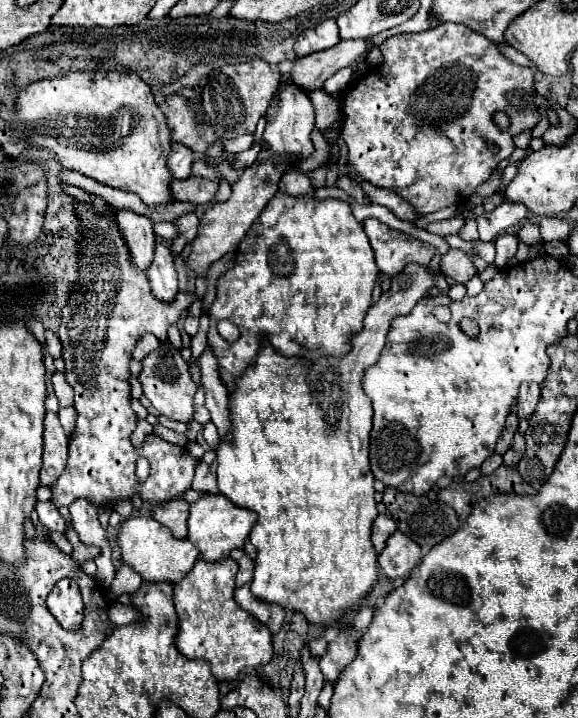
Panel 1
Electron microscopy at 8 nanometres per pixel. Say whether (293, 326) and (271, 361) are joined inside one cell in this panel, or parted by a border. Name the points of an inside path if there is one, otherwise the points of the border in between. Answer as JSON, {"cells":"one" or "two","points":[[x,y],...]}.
{"cells":"two","points":[[245,370],[249,366],[254,365],[261,344],[265,340],[268,340],[273,345],[273,348],[284,357],[306,359]]}

